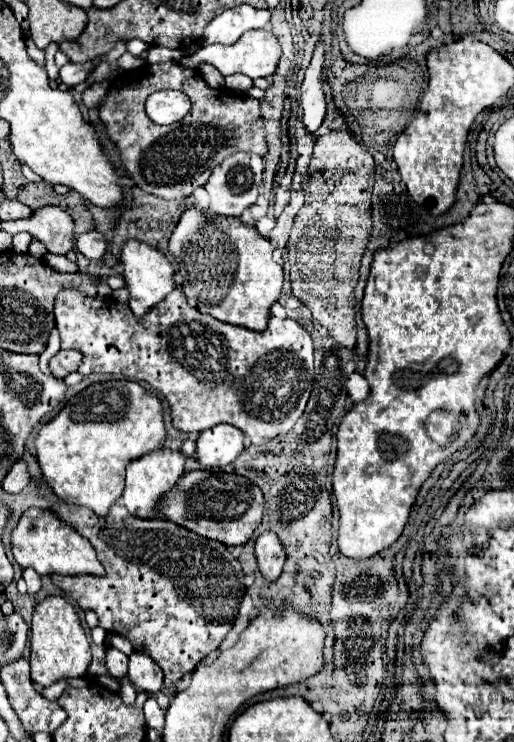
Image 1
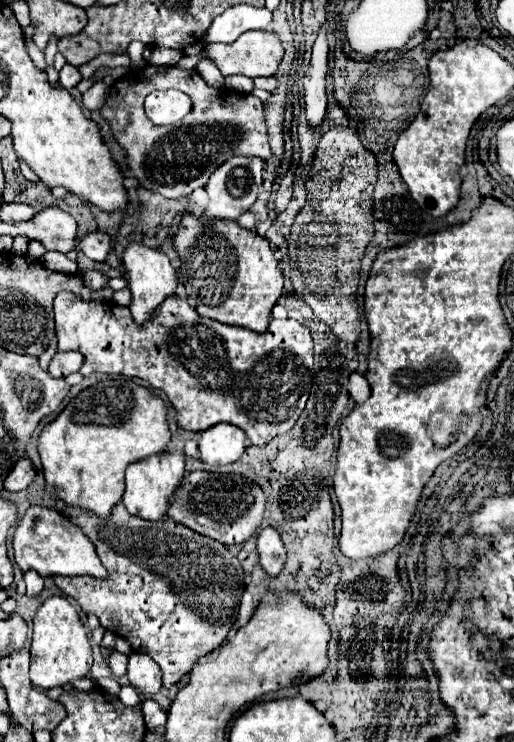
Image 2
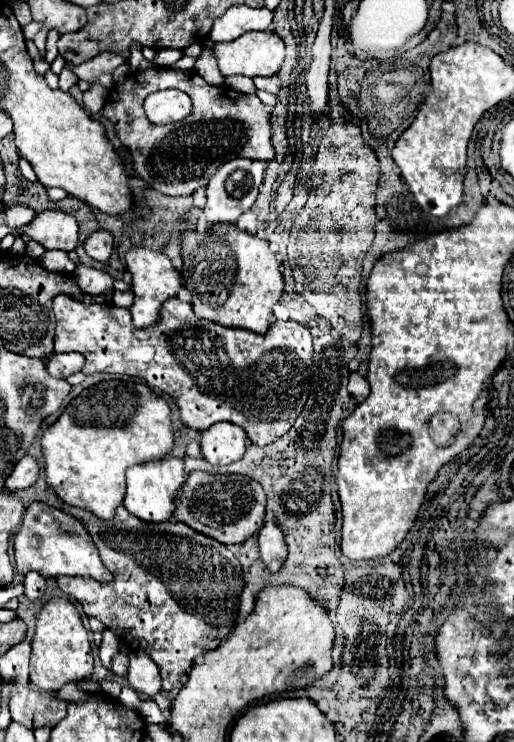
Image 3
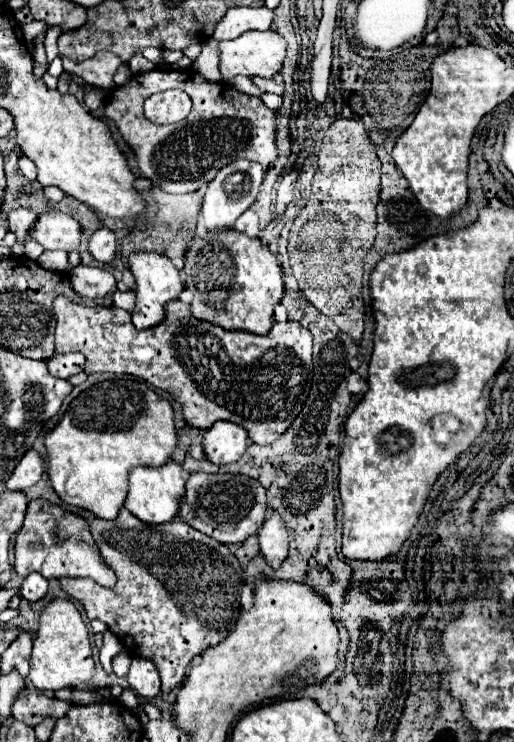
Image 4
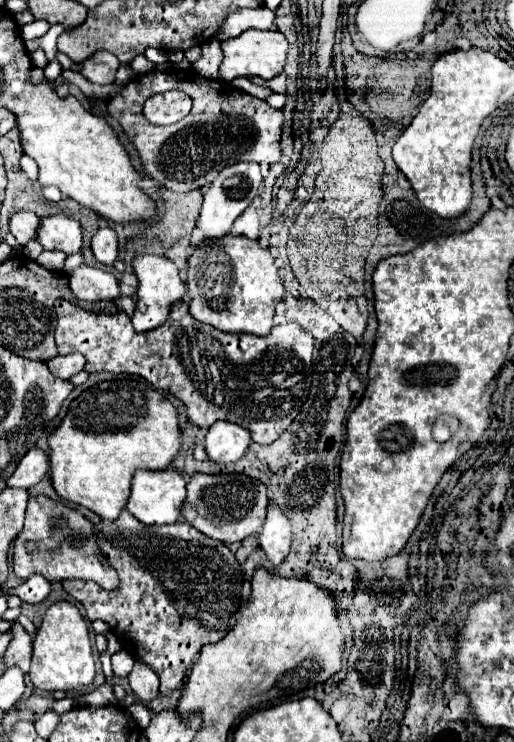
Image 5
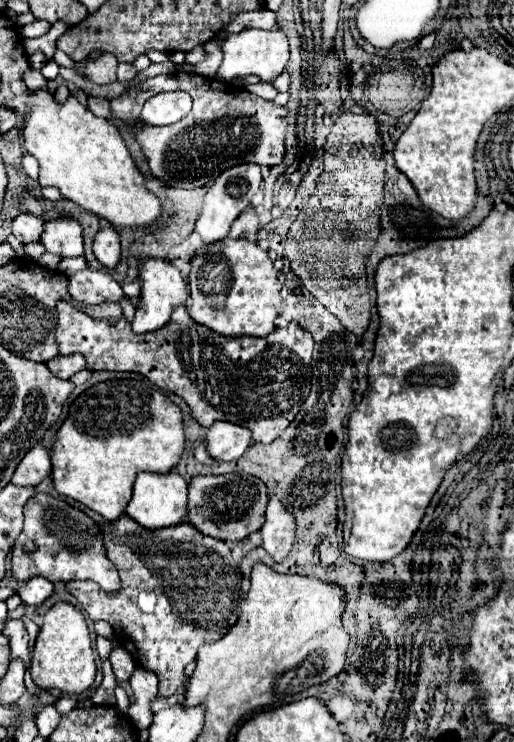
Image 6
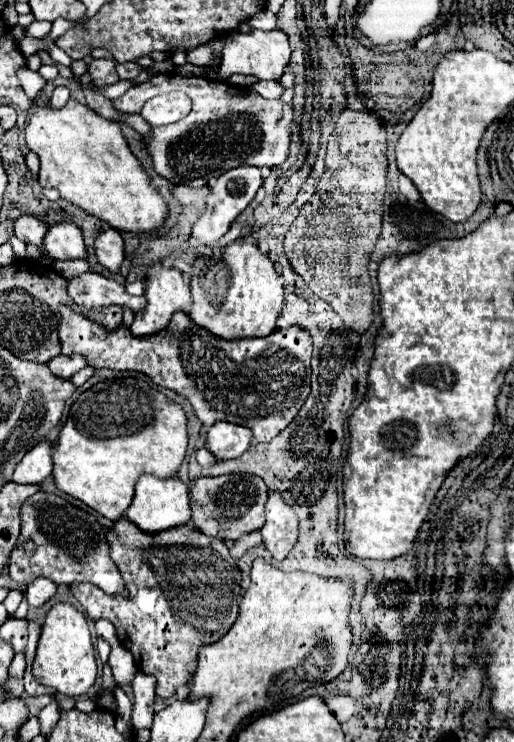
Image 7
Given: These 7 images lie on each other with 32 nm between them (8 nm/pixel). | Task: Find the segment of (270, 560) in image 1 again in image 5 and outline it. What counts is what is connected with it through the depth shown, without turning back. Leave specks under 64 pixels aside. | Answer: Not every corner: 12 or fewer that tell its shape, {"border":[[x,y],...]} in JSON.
{"border":[[270,502],[260,548],[274,564],[288,556],[292,524]]}

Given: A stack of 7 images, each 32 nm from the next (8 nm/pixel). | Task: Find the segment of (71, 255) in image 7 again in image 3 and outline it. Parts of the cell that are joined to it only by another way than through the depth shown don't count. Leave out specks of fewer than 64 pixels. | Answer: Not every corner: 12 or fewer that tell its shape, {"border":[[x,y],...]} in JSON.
{"border":[[42,212],[22,234],[46,250],[76,250],[78,222]]}

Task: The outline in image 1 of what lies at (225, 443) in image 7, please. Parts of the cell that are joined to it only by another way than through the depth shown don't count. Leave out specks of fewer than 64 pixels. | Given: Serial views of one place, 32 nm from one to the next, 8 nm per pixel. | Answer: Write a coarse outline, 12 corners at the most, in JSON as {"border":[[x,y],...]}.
{"border":[[230,424],[200,432],[198,462],[232,464],[244,450],[244,434]]}

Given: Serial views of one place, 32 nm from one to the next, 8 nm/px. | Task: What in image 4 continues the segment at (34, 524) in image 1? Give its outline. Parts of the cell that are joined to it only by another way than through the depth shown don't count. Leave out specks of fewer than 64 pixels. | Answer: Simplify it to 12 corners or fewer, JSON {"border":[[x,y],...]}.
{"border":[[28,502],[14,542],[18,576],[116,586],[88,522]]}

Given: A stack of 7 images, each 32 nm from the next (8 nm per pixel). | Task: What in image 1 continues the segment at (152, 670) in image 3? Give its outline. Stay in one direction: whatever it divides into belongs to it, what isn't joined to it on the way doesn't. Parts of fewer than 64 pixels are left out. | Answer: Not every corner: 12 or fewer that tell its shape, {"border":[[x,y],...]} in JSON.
{"border":[[142,652],[128,664],[136,690],[154,694],[162,688],[160,666]]}

